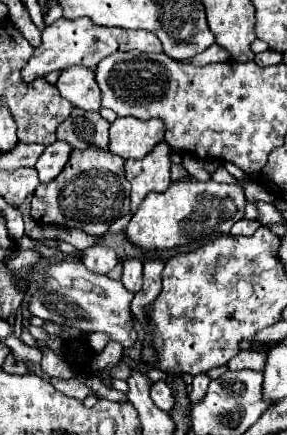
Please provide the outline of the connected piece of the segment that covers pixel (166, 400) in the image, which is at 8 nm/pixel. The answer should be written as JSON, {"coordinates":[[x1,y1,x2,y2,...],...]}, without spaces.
{"coordinates":[[157,381,151,387,151,399,153,399,153,403,159,409,169,411,171,409,171,403,173,403,173,393,171,393,171,389,169,389,169,385,165,381]]}

